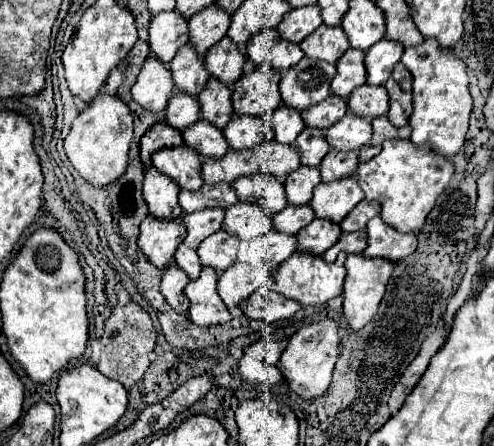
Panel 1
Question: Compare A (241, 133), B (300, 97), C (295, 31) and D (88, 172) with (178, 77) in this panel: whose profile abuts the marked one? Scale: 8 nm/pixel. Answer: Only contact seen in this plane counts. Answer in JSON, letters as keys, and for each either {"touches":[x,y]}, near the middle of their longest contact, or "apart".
{"A":"apart","B":"apart","C":"apart","D":"apart"}

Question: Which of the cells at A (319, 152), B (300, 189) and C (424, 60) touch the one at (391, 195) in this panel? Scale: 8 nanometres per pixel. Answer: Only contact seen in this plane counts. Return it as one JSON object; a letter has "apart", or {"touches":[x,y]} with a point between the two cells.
{"A":"apart","B":"apart","C":{"touches":[430,149]}}

